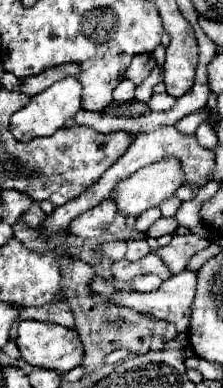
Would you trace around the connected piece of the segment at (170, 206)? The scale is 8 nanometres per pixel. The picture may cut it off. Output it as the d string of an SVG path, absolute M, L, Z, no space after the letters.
M169 197L169 199L165 199L163 203L161 203L161 213L163 213L163 217L175 217L175 213L177 213L177 209L181 207L181 199L177 199L177 197Z

